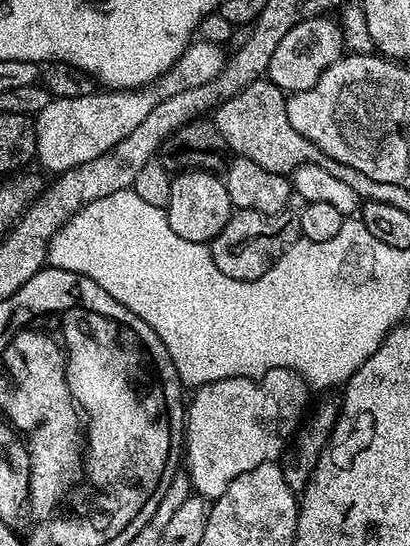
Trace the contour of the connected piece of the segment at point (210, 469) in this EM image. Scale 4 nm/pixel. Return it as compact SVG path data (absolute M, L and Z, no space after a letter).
M273 367L266 375L257 378L242 377L239 379L220 379L214 383L204 383L202 387L196 388L196 390L192 392L193 400L188 400L187 403L185 433L183 436L183 467L188 474L190 488L192 488L200 498L206 501L212 501L218 499L223 493L227 493L231 481L235 481L235 477L239 477L239 473L247 473L247 469L255 469L255 465L278 462L287 450L285 439L292 440L302 426L303 420L306 418L307 408L310 406L309 394L311 394L311 388L309 384L306 383L305 378L297 374L296 371L292 371L286 367Z

